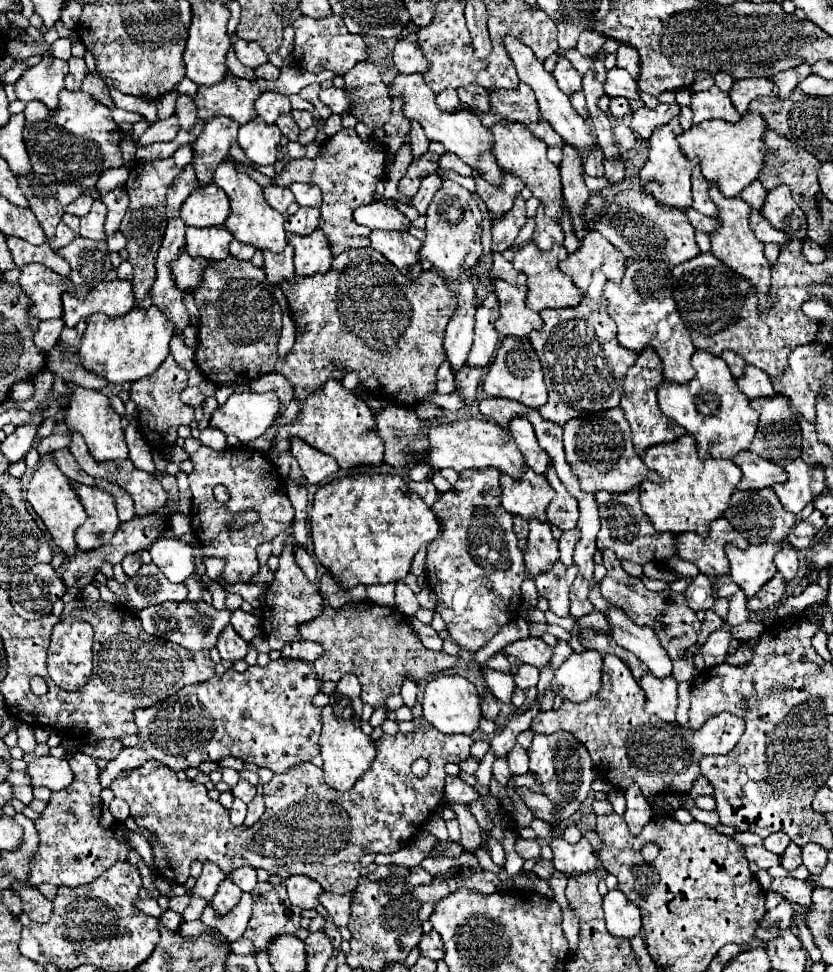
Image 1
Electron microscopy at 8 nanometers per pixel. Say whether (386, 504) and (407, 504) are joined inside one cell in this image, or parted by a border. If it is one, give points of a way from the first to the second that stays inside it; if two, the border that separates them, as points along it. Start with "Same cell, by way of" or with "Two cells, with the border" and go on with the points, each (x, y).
Same cell, by way of (389, 495), (400, 502)

